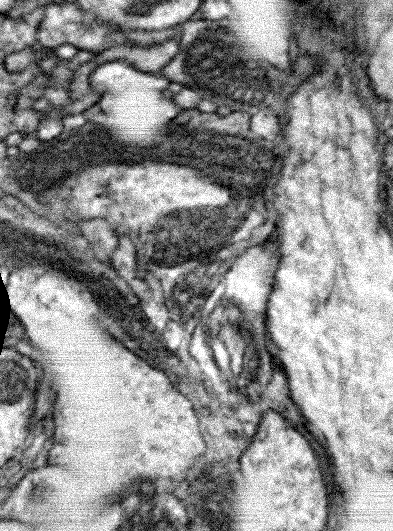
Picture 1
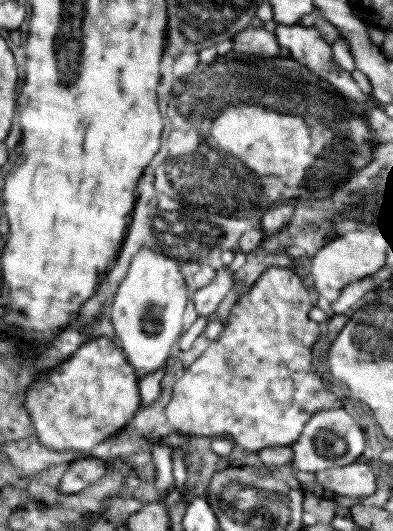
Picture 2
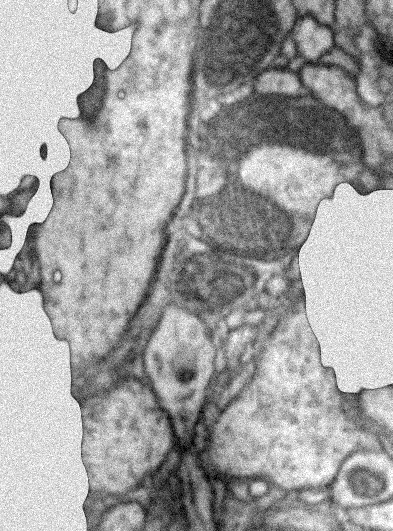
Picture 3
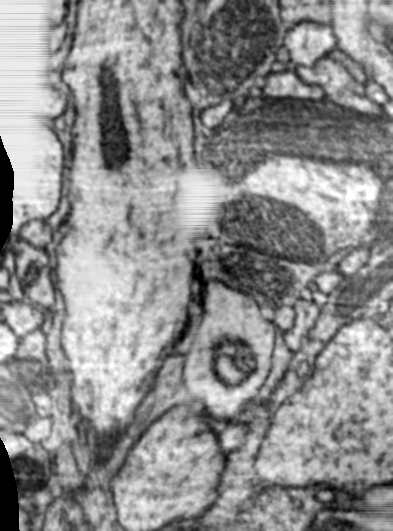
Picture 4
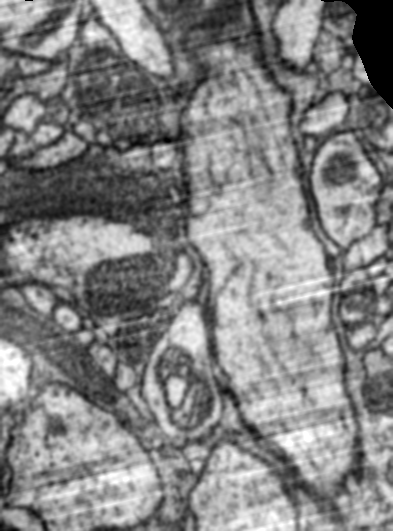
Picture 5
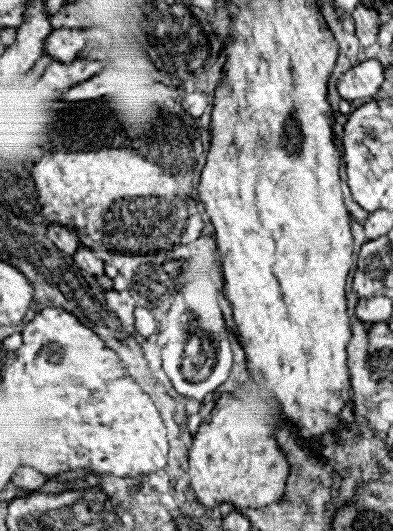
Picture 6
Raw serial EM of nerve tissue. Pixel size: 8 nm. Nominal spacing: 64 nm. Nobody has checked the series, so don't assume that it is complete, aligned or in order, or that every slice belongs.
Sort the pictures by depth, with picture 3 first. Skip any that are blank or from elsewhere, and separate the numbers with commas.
3, 2, 4, 6, 5, 1

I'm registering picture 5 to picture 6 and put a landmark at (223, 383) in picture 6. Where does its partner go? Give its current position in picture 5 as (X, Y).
(219, 430)

